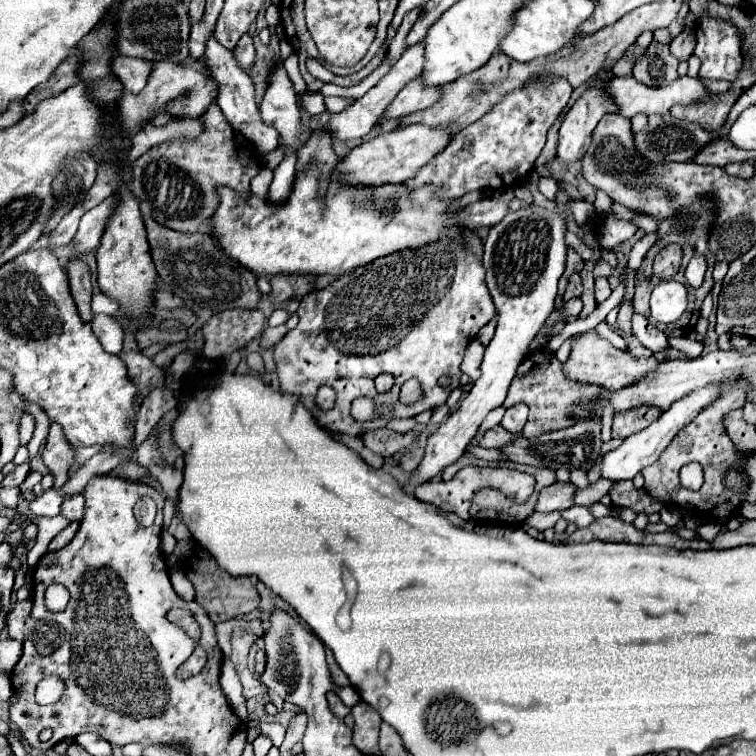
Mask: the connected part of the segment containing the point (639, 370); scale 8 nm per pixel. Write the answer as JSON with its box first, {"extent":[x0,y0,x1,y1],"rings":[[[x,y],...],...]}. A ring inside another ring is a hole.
{"extent":[563,330,659,390],"rings":[[[589,330],[589,332],[579,336],[579,340],[573,344],[573,352],[571,352],[569,360],[563,364],[565,374],[571,380],[585,382],[585,384],[599,384],[599,386],[605,386],[609,390],[627,388],[629,384],[635,384],[639,378],[657,370],[657,366],[659,366],[659,360],[655,356],[635,360],[629,352],[621,352],[621,350],[613,348],[607,340],[599,338],[595,330]]]}

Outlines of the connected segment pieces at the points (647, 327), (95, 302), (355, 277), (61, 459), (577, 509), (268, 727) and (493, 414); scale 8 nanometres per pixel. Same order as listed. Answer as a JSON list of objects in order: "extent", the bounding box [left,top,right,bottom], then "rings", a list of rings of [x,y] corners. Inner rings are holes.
[{"extent":[633,314,669,352],"rings":[[[633,314],[633,336],[651,352],[665,352],[669,350],[669,342],[665,334],[653,326],[645,316]]]},{"extent":[91,293,119,318],"rings":[[[103,293],[93,294],[91,308],[95,314],[105,314],[112,318],[115,317],[119,305],[115,300],[105,296]]]},{"extent":[275,234,495,436],"rings":[[[465,234],[465,248],[459,240],[441,240],[437,244],[429,244],[419,248],[417,252],[397,252],[397,256],[383,256],[365,268],[357,268],[351,274],[339,276],[327,288],[309,292],[301,298],[301,306],[297,310],[299,324],[289,330],[283,340],[275,346],[275,364],[279,374],[279,384],[283,392],[295,394],[303,400],[303,404],[313,412],[317,422],[333,434],[351,434],[361,436],[369,430],[385,428],[393,418],[411,418],[423,410],[433,410],[447,402],[449,394],[459,388],[461,378],[461,362],[469,342],[477,336],[477,332],[495,318],[495,306],[489,296],[485,284],[485,268],[483,268],[483,244],[477,234]],[[389,372],[395,376],[395,386],[379,394],[375,390],[373,380]],[[443,374],[451,374],[451,388],[441,388],[437,380]],[[409,378],[417,378],[423,384],[425,398],[415,406],[401,406],[397,396],[403,382]],[[327,384],[337,392],[335,406],[331,410],[321,410],[315,404],[315,390]],[[359,396],[371,396],[377,406],[381,418],[375,422],[357,422],[351,418],[351,402]]]},{"extent":[43,422,73,488],"rings":[[[51,422],[49,436],[43,448],[43,464],[53,472],[55,488],[61,488],[65,484],[69,472],[69,460],[73,460],[73,448],[65,440],[61,426],[57,422]]]},{"extent":[561,506,595,528],"rings":[[[573,506],[569,510],[563,510],[561,518],[565,518],[569,524],[575,524],[577,528],[585,528],[585,526],[589,526],[595,520],[591,516],[589,508],[585,508],[585,506]]]},{"extent":[259,724,285,746],"rings":[[[261,724],[259,730],[271,738],[273,746],[281,746],[281,742],[285,738],[285,728],[281,724]]]},{"extent":[467,405,506,449],"rings":[[[503,405],[493,409],[489,414],[486,416],[484,421],[482,422],[481,426],[478,429],[478,432],[473,439],[473,441],[467,446],[467,449],[471,449],[477,443],[480,441],[480,439],[483,437],[483,435],[488,431],[489,429],[497,426],[500,424],[502,417],[505,414],[506,409]]]}]

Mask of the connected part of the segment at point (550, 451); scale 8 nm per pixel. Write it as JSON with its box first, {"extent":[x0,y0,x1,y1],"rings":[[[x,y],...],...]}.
{"extent":[501,418,603,470],"rings":[[[591,418],[591,420],[581,422],[577,426],[539,436],[537,440],[525,440],[523,436],[519,436],[513,444],[501,448],[501,452],[511,462],[529,464],[529,466],[537,466],[537,468],[551,468],[551,470],[559,470],[559,468],[575,470],[575,468],[581,468],[581,470],[589,470],[593,466],[593,462],[597,460],[597,454],[599,454],[597,450],[601,446],[603,446],[601,418]]]}

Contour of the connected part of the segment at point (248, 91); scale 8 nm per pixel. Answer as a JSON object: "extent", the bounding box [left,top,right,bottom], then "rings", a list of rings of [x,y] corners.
{"extent":[205,36,279,152],"rings":[[[211,36],[209,42],[207,42],[207,48],[205,48],[205,60],[207,60],[207,64],[209,64],[215,80],[219,80],[219,98],[217,98],[217,104],[223,110],[227,122],[237,132],[241,132],[247,140],[251,140],[261,152],[271,152],[273,148],[277,148],[277,144],[279,144],[277,130],[273,130],[271,126],[263,124],[259,106],[255,102],[255,86],[253,86],[251,78],[245,72],[241,72],[241,68],[233,60],[233,54],[227,48],[221,48],[221,44],[217,44],[217,40],[213,40],[213,36]]]}

